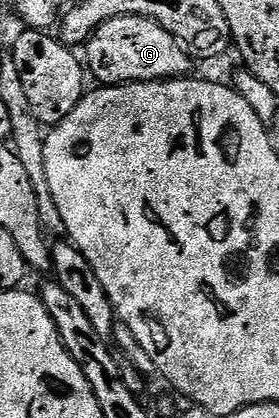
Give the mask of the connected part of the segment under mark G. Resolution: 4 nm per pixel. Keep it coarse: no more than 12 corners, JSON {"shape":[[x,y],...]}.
{"shape":[[147,16],[84,44],[102,86],[187,75],[192,52]]}

